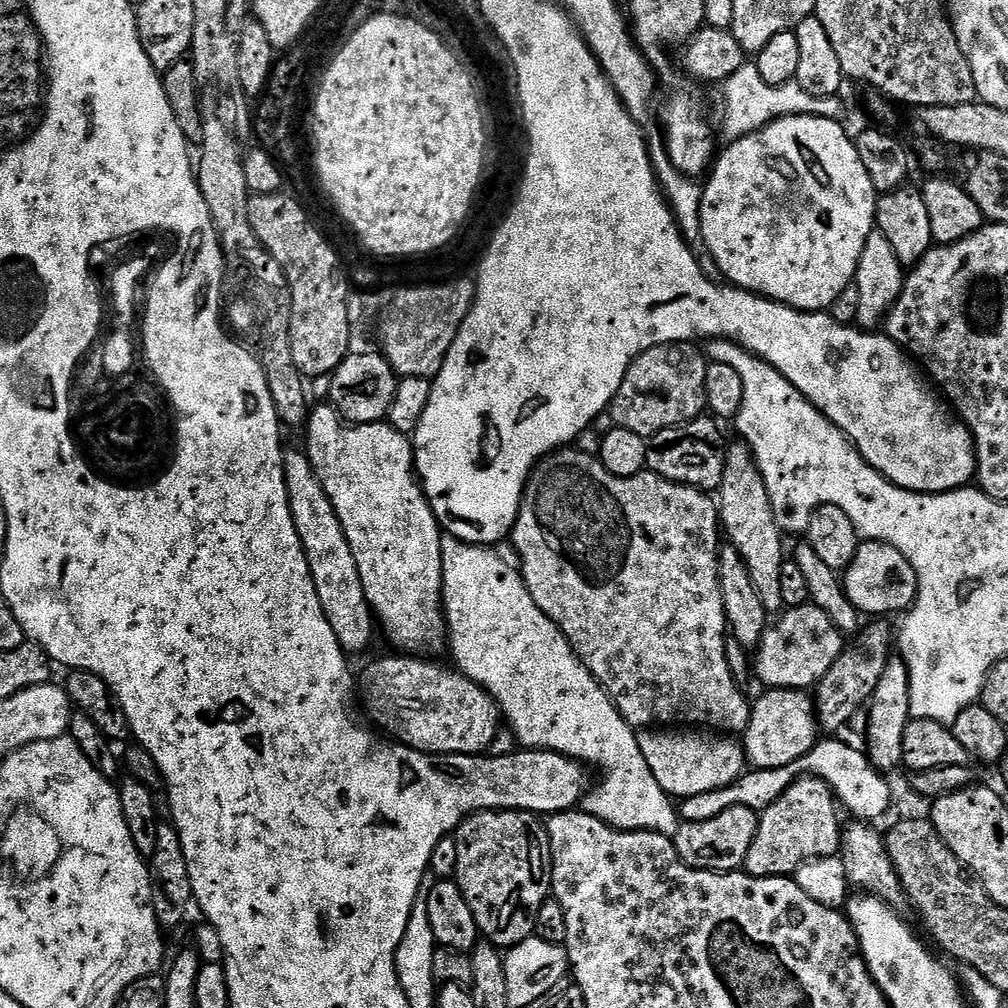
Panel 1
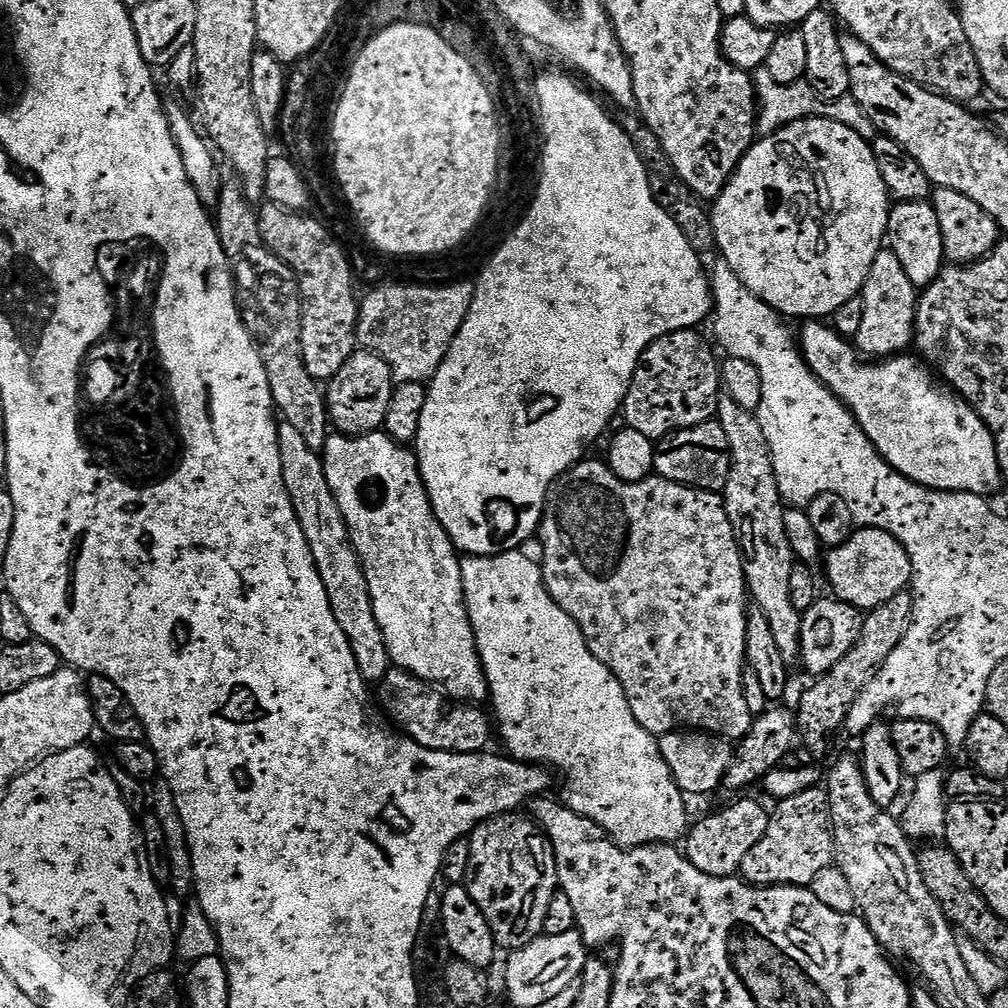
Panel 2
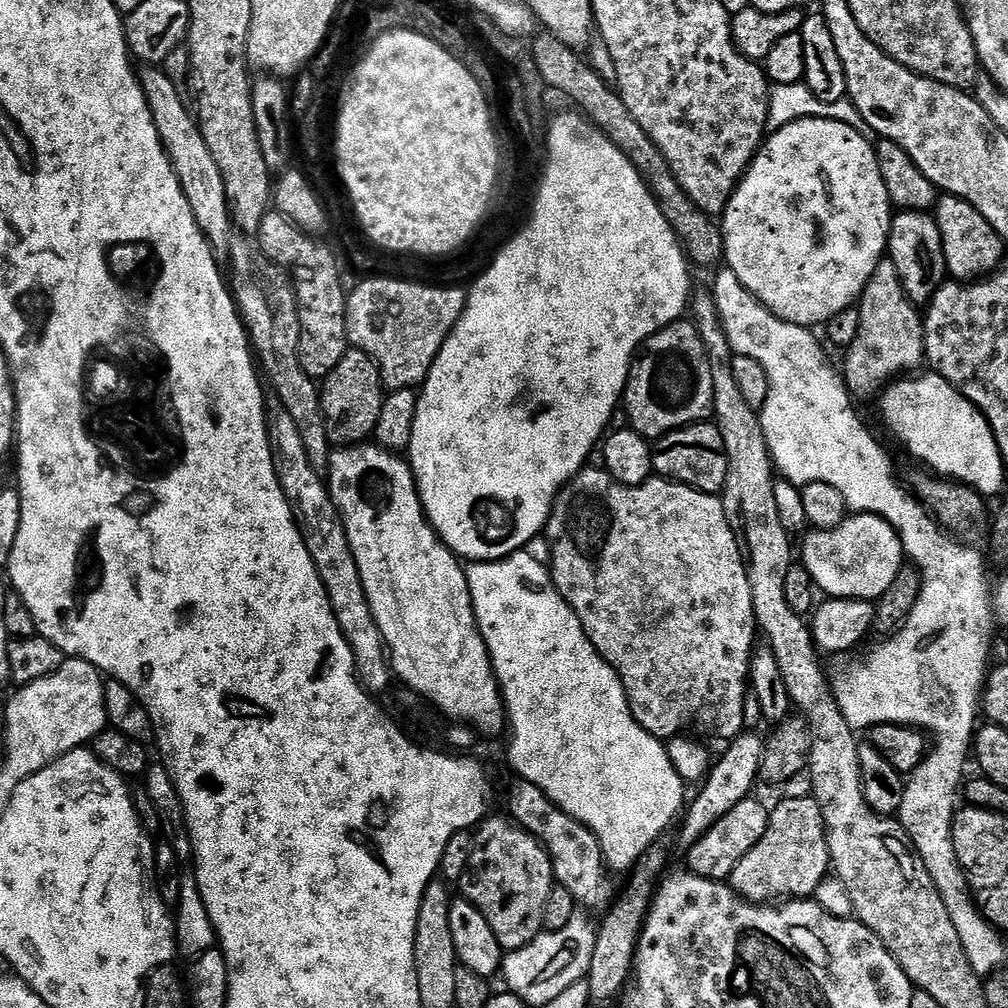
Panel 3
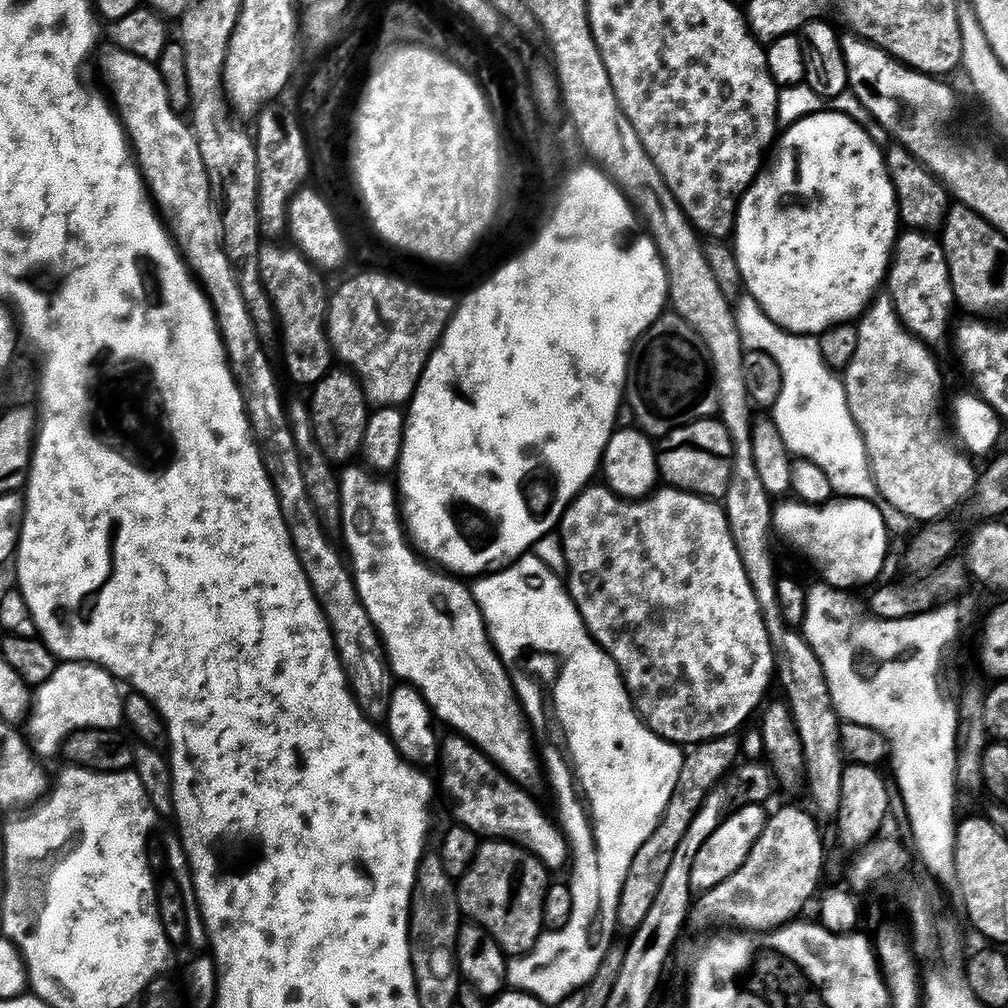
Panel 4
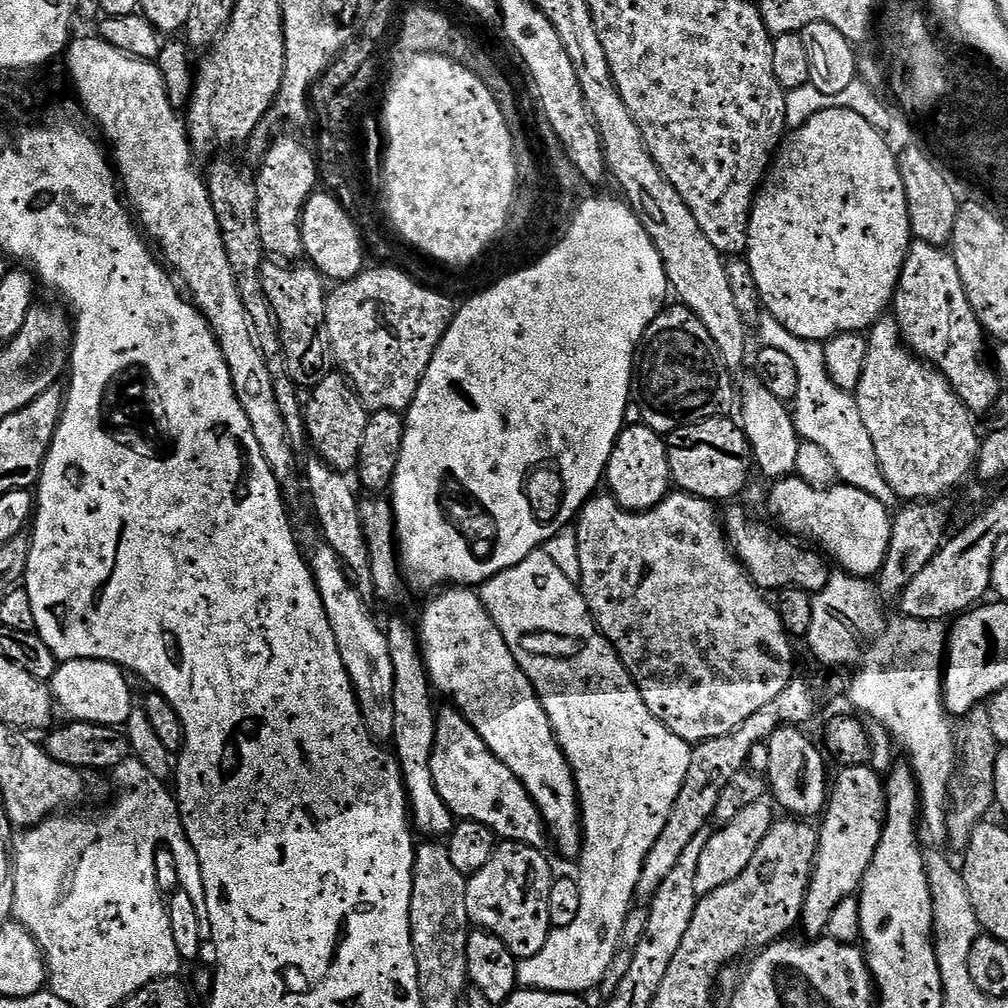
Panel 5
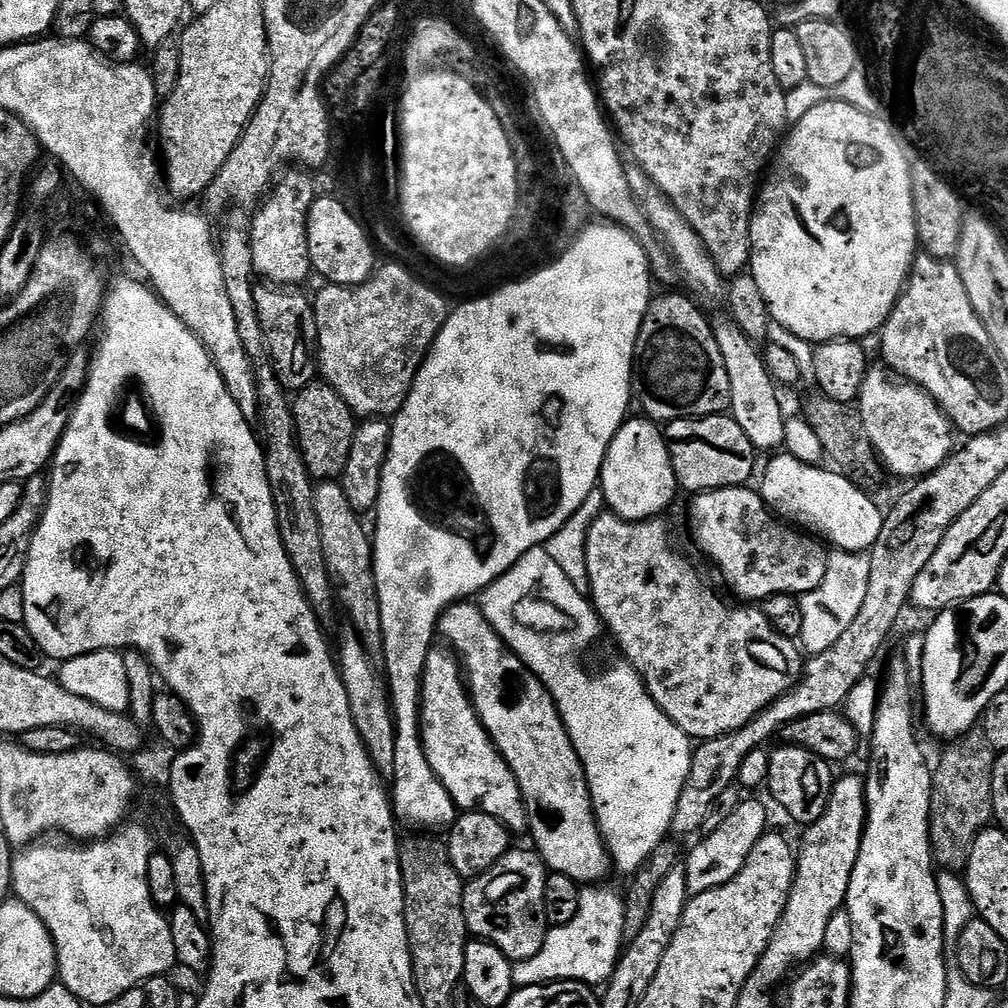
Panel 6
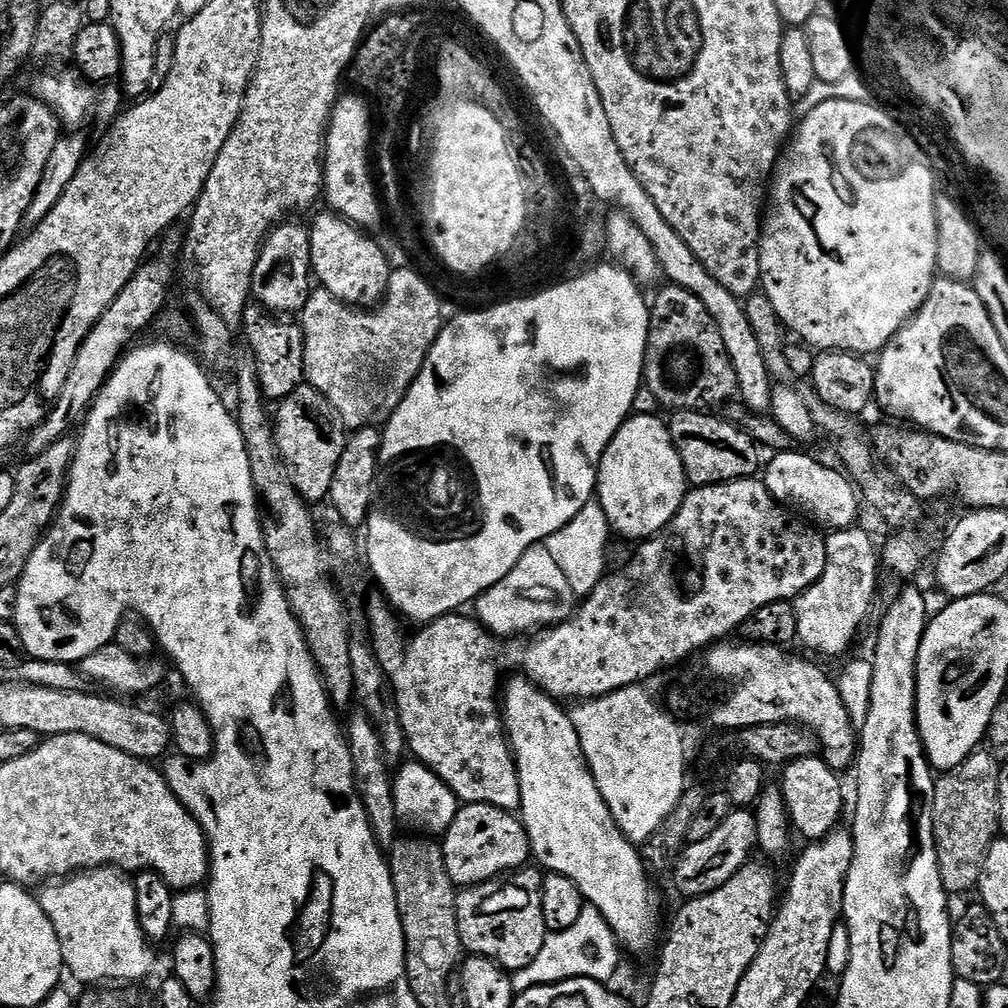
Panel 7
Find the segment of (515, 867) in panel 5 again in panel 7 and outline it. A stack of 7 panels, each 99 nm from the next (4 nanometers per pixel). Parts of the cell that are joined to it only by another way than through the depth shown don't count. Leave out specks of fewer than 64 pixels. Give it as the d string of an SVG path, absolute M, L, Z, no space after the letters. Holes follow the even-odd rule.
M495 878L465 887L456 898L456 929L461 945L473 956L485 956L515 973L530 966L546 937L542 896L520 884L503 884Z

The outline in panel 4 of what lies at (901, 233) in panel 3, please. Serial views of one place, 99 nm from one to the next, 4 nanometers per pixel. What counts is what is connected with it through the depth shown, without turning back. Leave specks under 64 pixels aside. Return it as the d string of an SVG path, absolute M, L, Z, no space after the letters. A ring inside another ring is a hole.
M927 231L908 235L912 236L905 235L896 241L896 251L892 254L890 271L886 277L886 288L905 326L921 340L933 342L942 339L947 332L949 335L953 323L952 308L957 307L956 292L952 288L943 243Z

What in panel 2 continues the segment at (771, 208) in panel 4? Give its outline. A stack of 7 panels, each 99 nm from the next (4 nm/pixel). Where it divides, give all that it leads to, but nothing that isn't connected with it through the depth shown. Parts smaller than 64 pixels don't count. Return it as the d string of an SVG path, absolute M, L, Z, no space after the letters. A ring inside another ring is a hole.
M820 116L794 121L784 128L768 135L761 135L740 160L736 172L729 178L710 208L712 238L715 247L720 247L719 255L730 266L732 273L743 282L762 302L766 302L781 317L801 316L801 321L813 318L830 318L838 306L850 302L850 298L859 296L864 288L866 274L886 240L890 199L886 185L879 176L878 166L872 154L872 145L863 140L858 133L843 120L823 120Z

